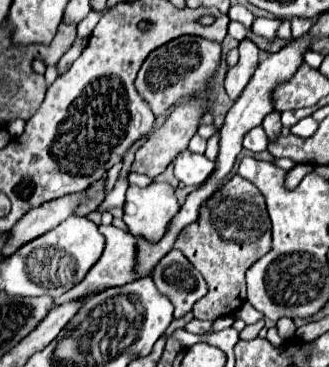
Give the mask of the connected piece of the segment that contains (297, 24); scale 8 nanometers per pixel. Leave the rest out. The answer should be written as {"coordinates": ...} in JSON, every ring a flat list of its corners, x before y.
{"coordinates":[[292,19,292,39,306,35,312,27,312,19]]}

